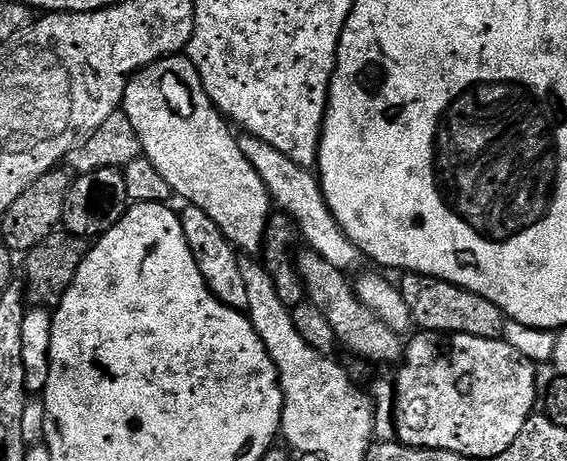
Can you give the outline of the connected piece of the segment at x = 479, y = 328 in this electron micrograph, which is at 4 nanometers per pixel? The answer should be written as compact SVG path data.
M406 272L400 279L403 300L407 302L413 323L418 329L442 334L467 334L488 340L504 337L507 317L499 310L499 306L495 306L495 302L487 302L487 298L479 298L479 294L471 290L418 272Z

